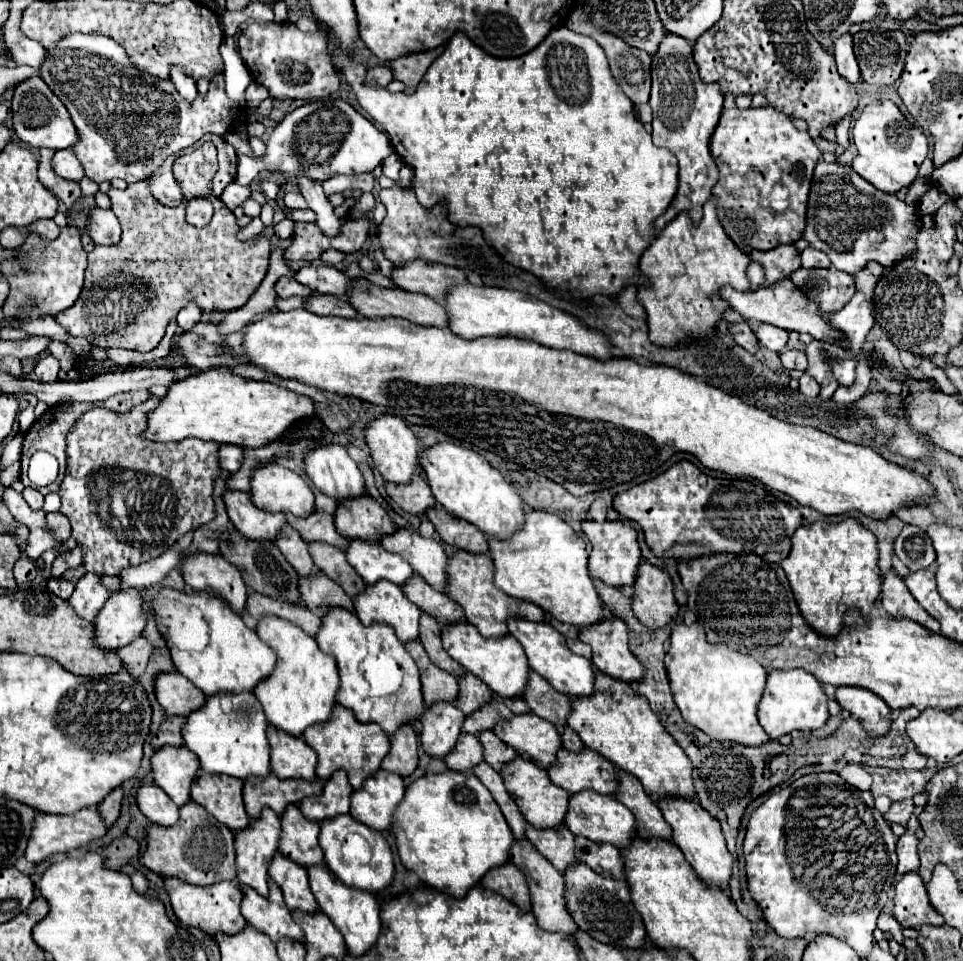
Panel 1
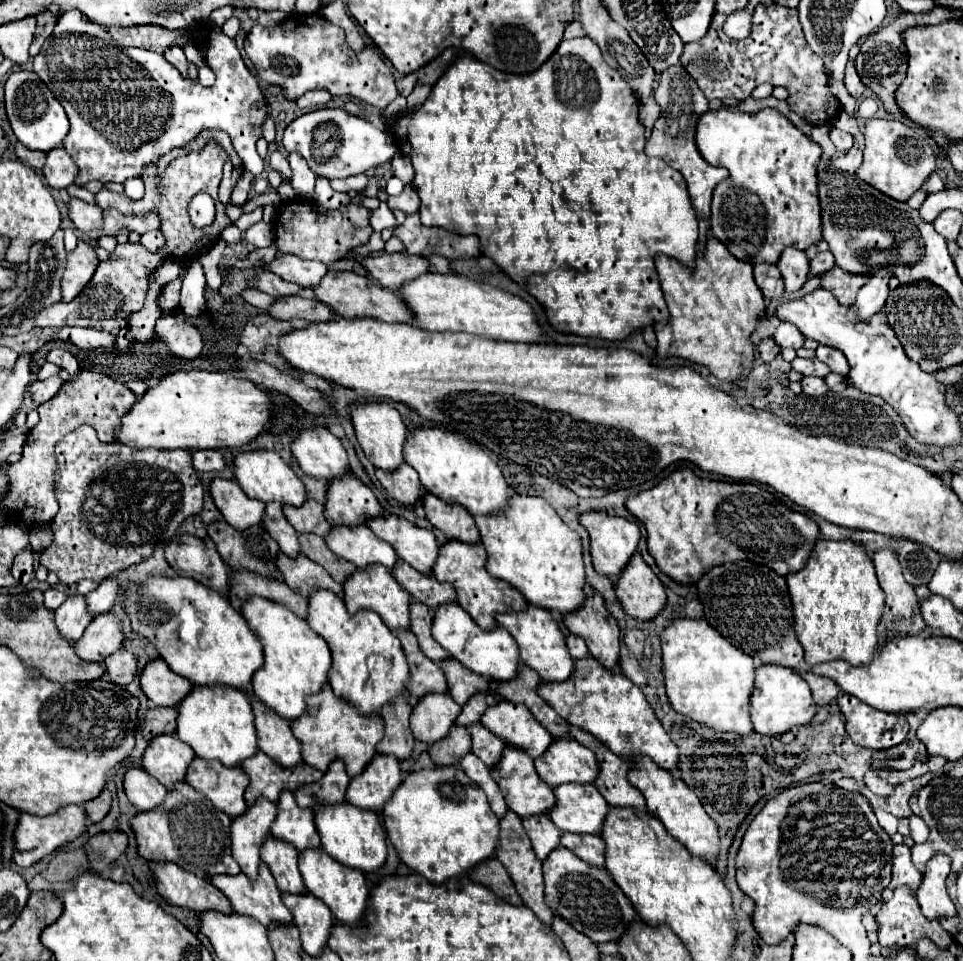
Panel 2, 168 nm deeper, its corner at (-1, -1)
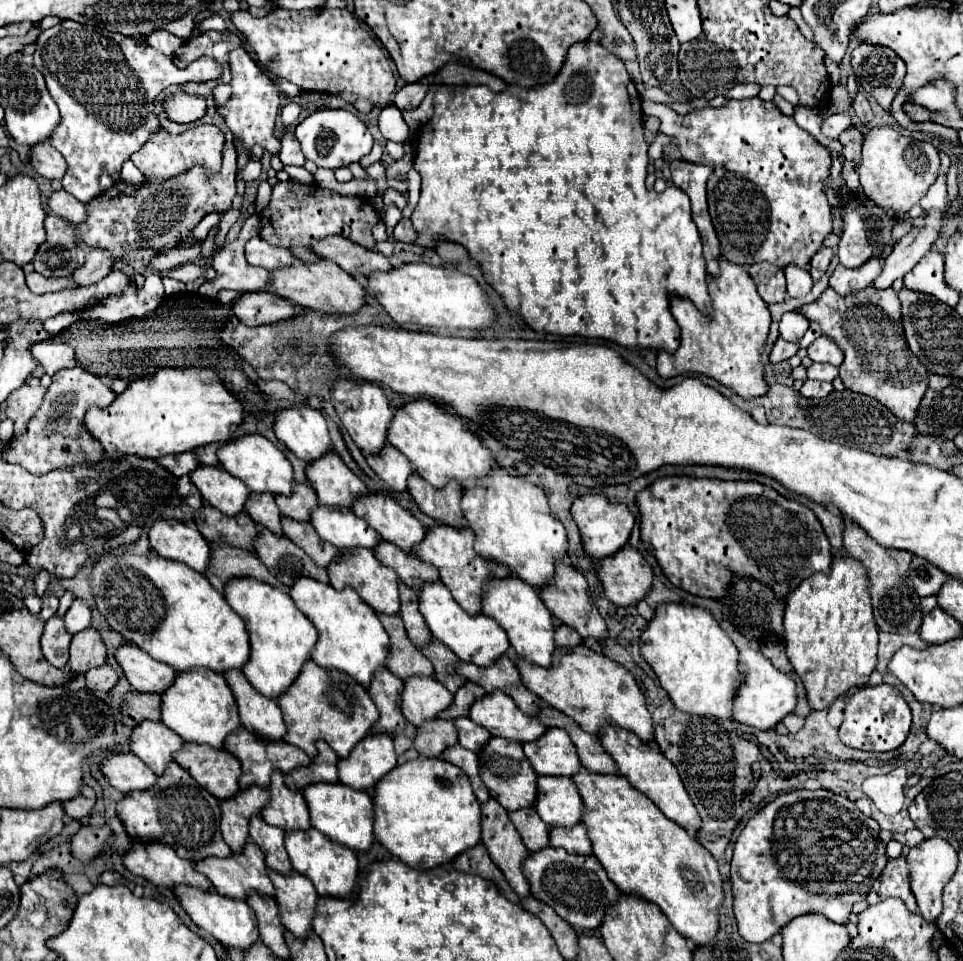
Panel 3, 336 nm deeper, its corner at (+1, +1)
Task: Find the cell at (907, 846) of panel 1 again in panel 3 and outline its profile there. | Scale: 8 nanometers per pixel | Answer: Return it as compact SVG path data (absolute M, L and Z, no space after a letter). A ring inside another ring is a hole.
M905 857L891 859L885 865L885 871L879 877L879 891L877 893L881 899L899 897L911 913L917 911L917 903L915 903L915 897L913 897L911 887L909 887L909 871L907 871Z

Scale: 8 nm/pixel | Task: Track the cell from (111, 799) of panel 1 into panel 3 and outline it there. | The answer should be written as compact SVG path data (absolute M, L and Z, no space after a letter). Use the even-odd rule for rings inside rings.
M85 785L81 789L81 795L63 803L63 809L65 809L65 815L69 815L71 819L83 819L91 813L93 805L95 805L95 791Z

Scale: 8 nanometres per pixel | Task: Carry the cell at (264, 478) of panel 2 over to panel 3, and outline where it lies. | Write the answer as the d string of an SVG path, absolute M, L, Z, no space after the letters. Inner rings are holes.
M247 433L217 449L217 459L225 471L241 479L251 491L269 491L289 495L293 489L293 467L287 457L269 439L257 433Z

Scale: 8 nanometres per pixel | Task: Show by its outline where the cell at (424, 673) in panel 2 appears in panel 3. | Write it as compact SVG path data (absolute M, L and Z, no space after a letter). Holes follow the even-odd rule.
M379 615L385 631L389 633L389 657L387 657L387 669L395 673L401 679L407 679L411 675L431 677L433 665L431 661L409 641L403 621L399 615Z

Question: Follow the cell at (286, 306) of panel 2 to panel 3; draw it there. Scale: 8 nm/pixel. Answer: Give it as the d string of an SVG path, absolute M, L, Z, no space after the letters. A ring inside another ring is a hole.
M261 291L261 293L243 293L233 303L233 313L241 323L249 327L257 327L257 325L275 323L293 317L295 307L289 305L287 299Z

